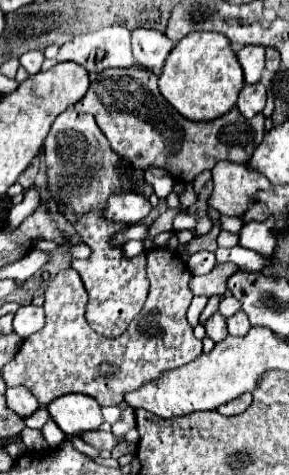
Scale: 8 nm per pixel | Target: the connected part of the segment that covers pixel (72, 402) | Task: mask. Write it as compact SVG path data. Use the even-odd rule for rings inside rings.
M89 395L57 397L47 407L47 411L67 437L73 437L75 433L89 431L89 429L99 429L103 423L101 407Z

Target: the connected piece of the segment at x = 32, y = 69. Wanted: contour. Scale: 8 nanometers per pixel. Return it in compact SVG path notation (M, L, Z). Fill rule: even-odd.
M27 51L27 53L23 53L23 55L19 57L19 61L21 61L21 65L25 67L25 71L27 71L29 75L35 75L35 73L41 71L43 53L41 53L41 51Z

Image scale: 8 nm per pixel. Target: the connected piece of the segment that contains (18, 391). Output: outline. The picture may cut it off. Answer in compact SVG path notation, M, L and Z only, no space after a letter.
M9 387L7 389L7 393L5 393L5 397L7 397L7 405L9 405L9 409L11 411L15 411L19 417L29 417L29 415L33 415L35 413L35 409L39 407L37 405L37 399L29 393L29 389L25 389L25 387Z

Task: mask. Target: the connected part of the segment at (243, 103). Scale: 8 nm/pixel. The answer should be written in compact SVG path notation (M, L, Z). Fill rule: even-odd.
M263 83L245 85L241 89L241 93L239 93L237 109L241 111L241 115L245 119L251 119L253 115L261 113L261 109L265 107L265 101L267 101L267 91L265 91L265 85Z

